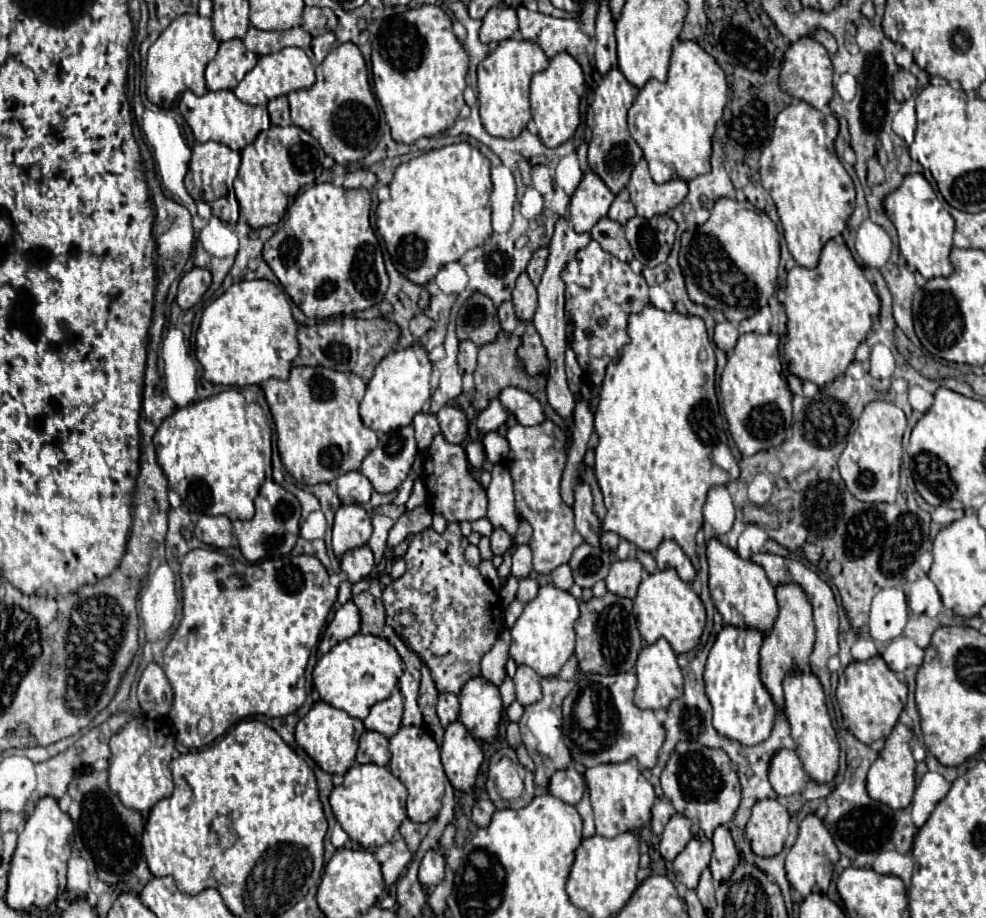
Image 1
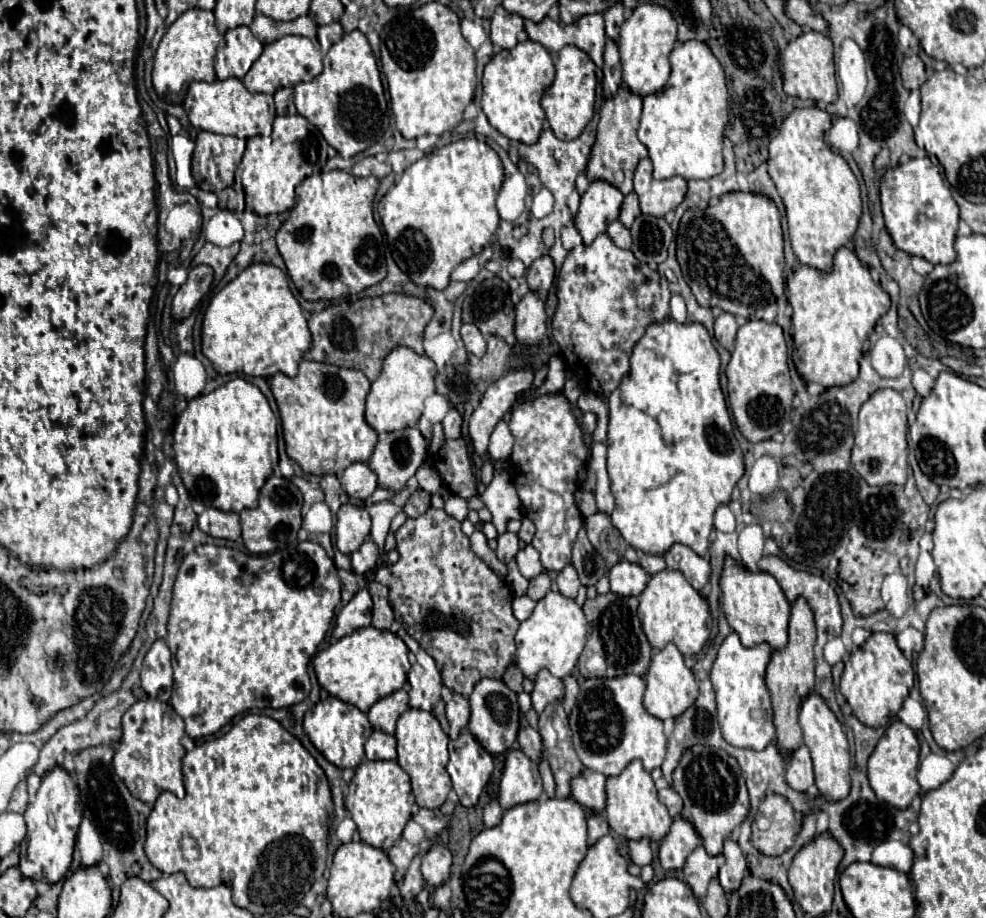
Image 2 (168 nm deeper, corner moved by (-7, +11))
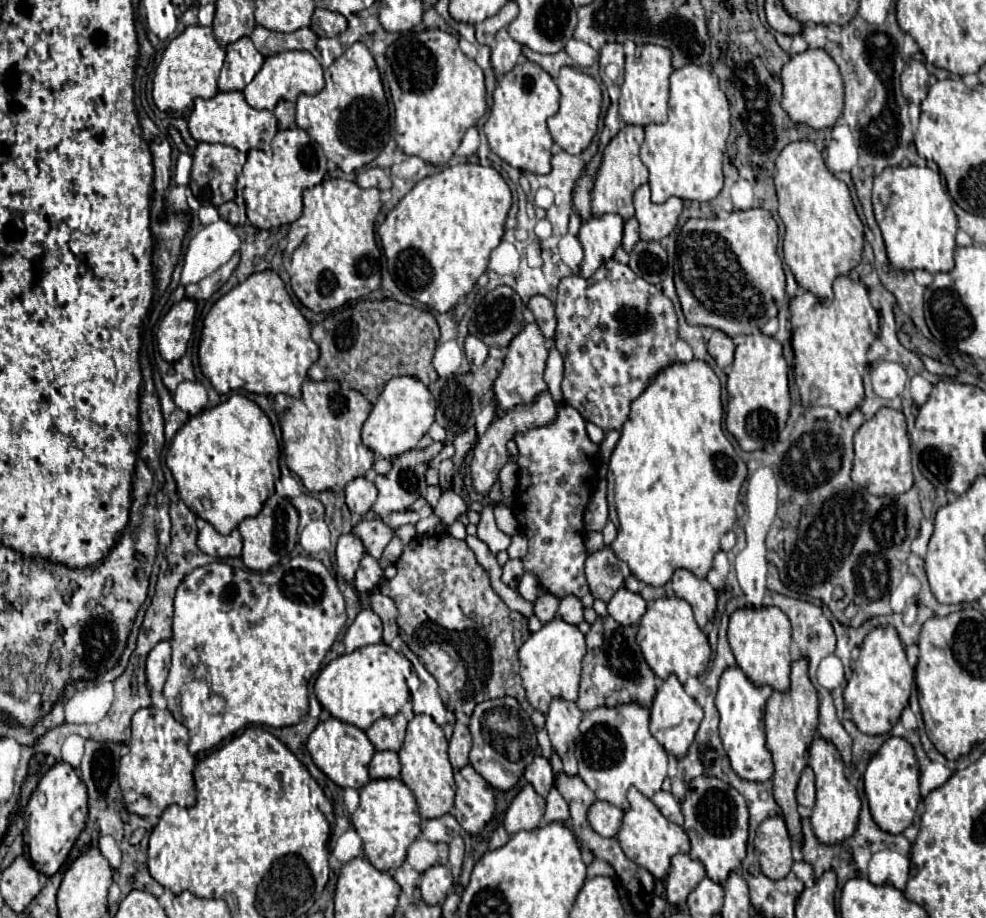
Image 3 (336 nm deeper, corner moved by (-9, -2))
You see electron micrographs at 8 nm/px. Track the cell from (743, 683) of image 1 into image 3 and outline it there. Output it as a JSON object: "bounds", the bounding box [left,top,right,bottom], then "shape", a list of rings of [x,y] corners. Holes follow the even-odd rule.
{"bounds":[715,667,773,783],"shape":[[[729,667],[719,681],[719,691],[715,697],[715,707],[721,715],[719,735],[727,757],[731,761],[731,769],[745,781],[763,783],[773,775],[771,753],[765,747],[765,705],[771,697],[769,687],[755,687],[739,667]]]}

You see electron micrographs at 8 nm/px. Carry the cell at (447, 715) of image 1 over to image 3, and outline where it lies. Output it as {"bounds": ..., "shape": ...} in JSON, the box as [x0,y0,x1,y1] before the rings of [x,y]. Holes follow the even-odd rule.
{"bounds":[449,723,471,771],"shape":[[[455,723],[453,737],[449,741],[449,759],[455,771],[463,769],[463,765],[469,765],[469,751],[471,751],[471,733],[463,723]]]}

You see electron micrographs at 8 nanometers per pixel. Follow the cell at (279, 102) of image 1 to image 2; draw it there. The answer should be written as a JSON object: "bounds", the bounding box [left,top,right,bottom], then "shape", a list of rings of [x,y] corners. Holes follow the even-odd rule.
{"bounds":[275,88,295,116],"shape":[[[279,88],[275,92],[275,108],[277,108],[277,114],[283,116],[283,114],[295,114],[295,102],[293,102],[293,88]]]}

